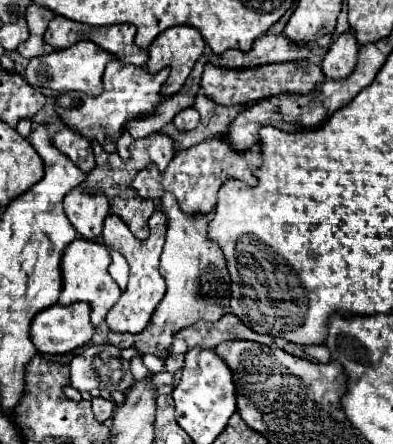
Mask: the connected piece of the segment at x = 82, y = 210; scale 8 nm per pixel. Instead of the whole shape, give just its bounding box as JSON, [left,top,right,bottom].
[63,188,109,240]

